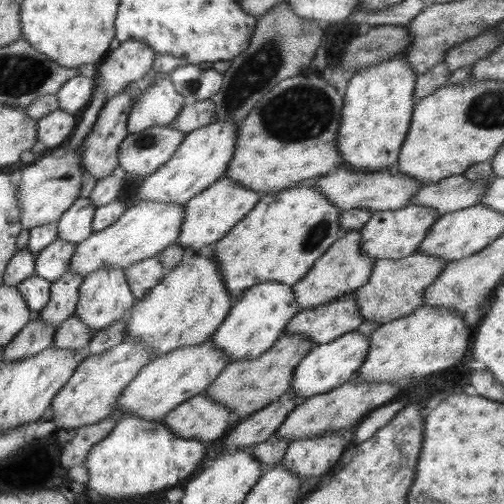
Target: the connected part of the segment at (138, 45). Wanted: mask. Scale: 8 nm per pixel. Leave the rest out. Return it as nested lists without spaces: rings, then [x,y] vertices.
[[[126,40],[125,43],[115,43],[98,68],[105,99],[108,100],[112,95],[121,93],[128,84],[144,78],[148,70],[154,69],[155,57],[154,49],[146,42]]]

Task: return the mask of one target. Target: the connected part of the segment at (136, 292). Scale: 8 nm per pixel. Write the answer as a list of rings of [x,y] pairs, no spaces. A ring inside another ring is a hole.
[[[154,256],[134,262],[134,265],[125,269],[125,274],[131,293],[137,300],[143,299],[147,292],[165,277],[166,271],[161,260]]]

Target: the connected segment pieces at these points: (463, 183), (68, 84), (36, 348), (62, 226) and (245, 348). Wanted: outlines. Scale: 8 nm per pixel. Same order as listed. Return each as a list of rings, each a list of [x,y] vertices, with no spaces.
[[[464,174],[449,176],[420,187],[410,205],[435,208],[440,215],[480,204],[487,184],[494,178],[471,181]]]
[[[81,74],[69,78],[55,94],[59,109],[75,116],[83,112],[96,89],[95,82],[93,77]]]
[[[31,311],[28,324],[3,347],[3,360],[14,362],[36,356],[53,344],[55,330],[55,326],[41,320],[39,311]]]
[[[78,198],[57,221],[58,236],[66,242],[82,242],[92,233],[92,221],[95,213],[90,198]]]
[[[263,282],[247,288],[243,295],[234,300],[228,316],[211,336],[216,348],[221,348],[229,360],[254,360],[273,347],[281,337],[288,321],[301,308],[294,296],[292,287],[281,282]]]

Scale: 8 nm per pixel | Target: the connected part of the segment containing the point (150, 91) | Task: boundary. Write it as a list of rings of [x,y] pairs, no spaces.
[[[169,75],[157,77],[135,98],[127,118],[128,133],[136,134],[150,127],[170,124],[184,106],[184,97],[176,92]]]

